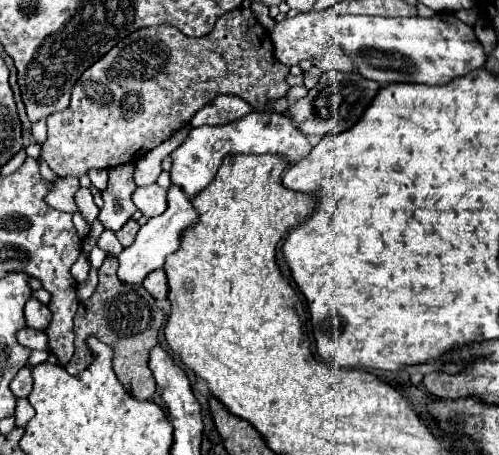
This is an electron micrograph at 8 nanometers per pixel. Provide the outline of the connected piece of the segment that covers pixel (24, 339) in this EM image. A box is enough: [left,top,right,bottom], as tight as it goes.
[17,329,47,349]

